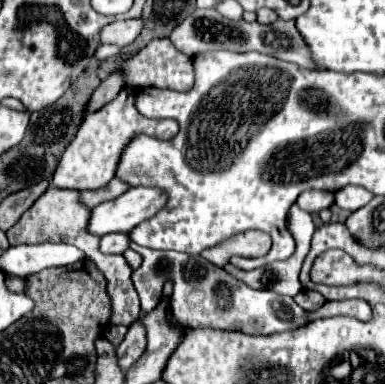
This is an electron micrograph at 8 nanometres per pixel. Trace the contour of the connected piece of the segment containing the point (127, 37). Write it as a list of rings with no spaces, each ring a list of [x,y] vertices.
[[[133,18],[133,20],[123,20],[123,22],[113,22],[101,30],[101,42],[103,44],[115,44],[115,46],[127,46],[131,44],[143,30],[143,20]]]

